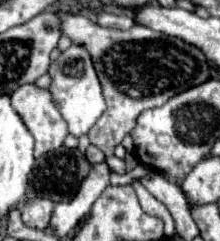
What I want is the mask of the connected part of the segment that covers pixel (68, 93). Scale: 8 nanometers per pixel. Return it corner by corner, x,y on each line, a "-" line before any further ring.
73,44
65,52
61,52
61,56
55,62
51,62
49,74
53,78
49,90
51,90
51,94
57,102
57,108
61,110
61,116
65,118
65,122
69,126
69,134
73,134
73,136
87,134
89,128
105,112
101,82
97,78
97,72
93,68
93,62
91,62
91,56
89,56
87,48
81,46
81,44

